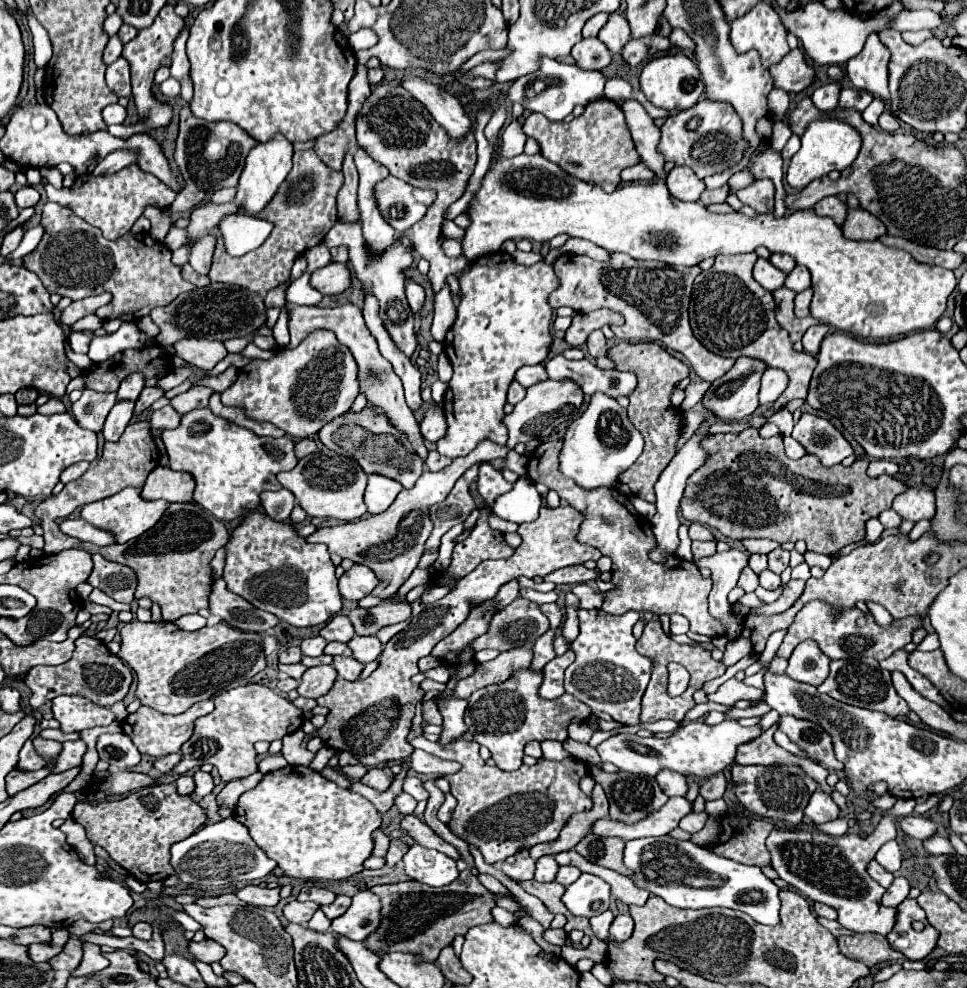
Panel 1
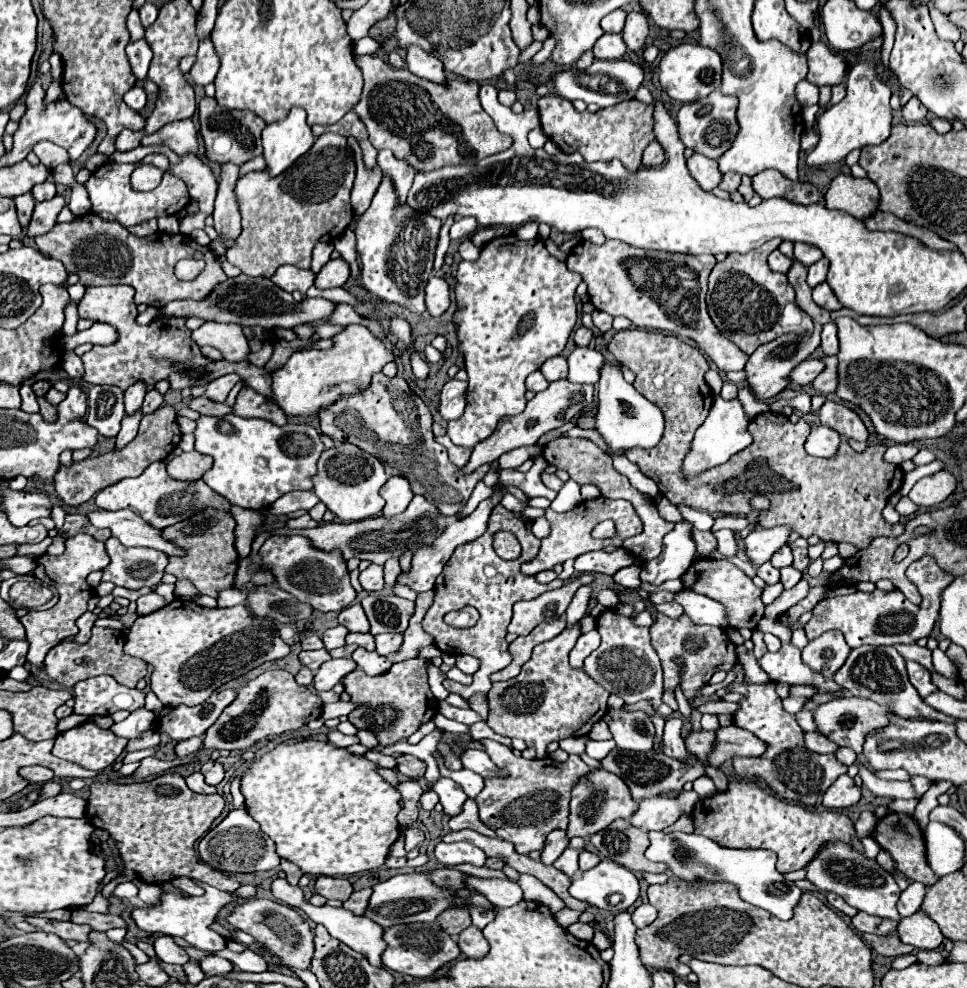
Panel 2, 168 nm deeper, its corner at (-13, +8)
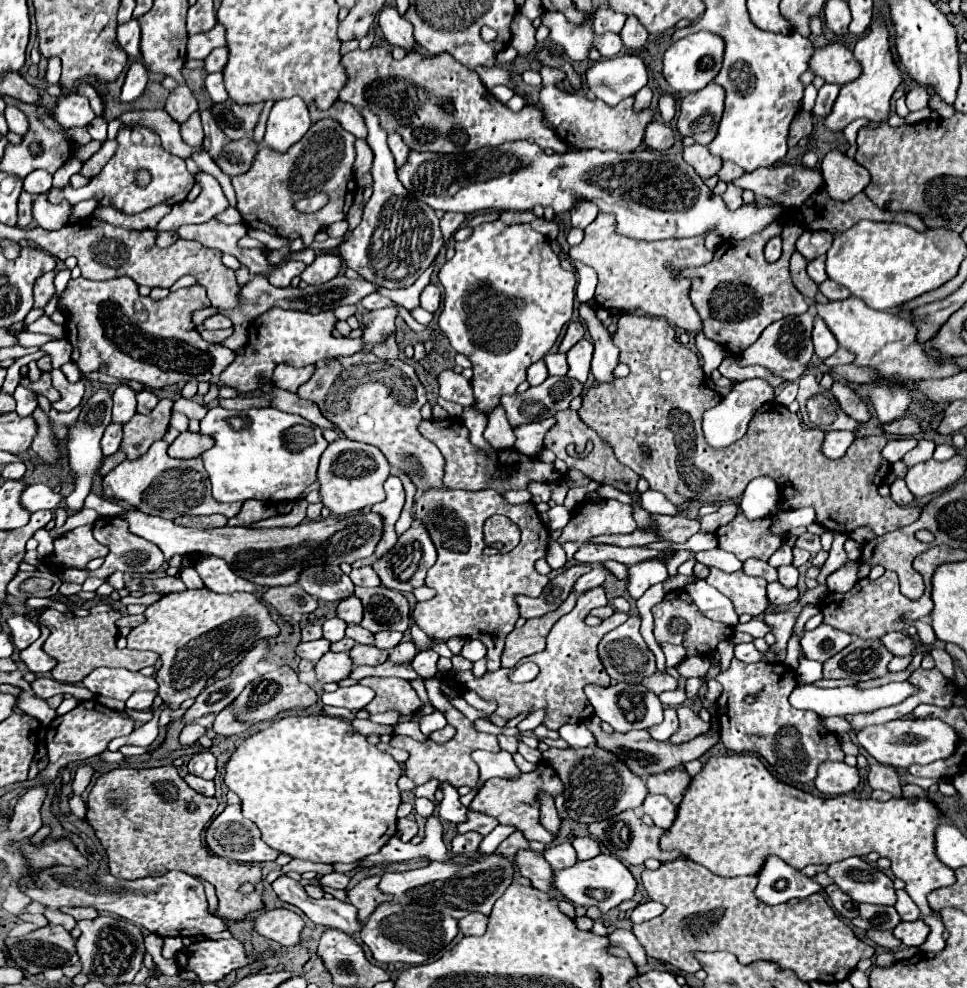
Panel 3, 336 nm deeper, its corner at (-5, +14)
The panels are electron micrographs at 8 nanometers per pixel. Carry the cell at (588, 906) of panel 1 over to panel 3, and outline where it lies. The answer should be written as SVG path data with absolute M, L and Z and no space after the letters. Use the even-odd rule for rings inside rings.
M598 854L592 860L576 862L570 868L556 870L554 872L554 884L564 894L566 900L574 902L576 906L586 906L586 908L588 906L598 906L602 914L606 914L610 908L616 908L620 902L630 900L634 896L634 890L636 890L636 880L630 874L630 870L618 858L614 858L610 854ZM592 890L604 890L608 894L606 900L594 900Z

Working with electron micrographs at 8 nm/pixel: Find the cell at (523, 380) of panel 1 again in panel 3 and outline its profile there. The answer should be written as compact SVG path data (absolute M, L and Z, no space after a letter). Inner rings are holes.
M556 352L556 354L548 354L544 356L544 362L546 362L546 368L548 372L554 376L564 376L566 370L568 370L568 364L566 364L566 356L562 352Z

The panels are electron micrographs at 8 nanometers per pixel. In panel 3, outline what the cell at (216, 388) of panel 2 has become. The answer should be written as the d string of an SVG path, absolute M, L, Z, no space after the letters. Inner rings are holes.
M272 308L252 326L248 328L248 344L244 348L242 356L236 356L236 360L220 374L218 384L230 386L238 392L252 392L258 388L258 380L270 380L272 370L280 362L292 362L294 366L308 366L308 364L318 364L334 356L350 356L360 352L362 342L360 340L346 340L346 338L334 338L334 314L320 312L320 314L308 314L308 312L298 312L298 310L282 310L282 308Z

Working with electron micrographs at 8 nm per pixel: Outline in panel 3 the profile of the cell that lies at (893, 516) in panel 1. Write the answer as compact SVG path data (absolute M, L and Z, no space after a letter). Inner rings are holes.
M898 478L898 480L890 486L890 496L892 496L892 500L894 500L898 506L908 506L908 504L914 502L914 496L910 494L910 490L908 490L908 486L906 486L906 482L904 482L902 478Z

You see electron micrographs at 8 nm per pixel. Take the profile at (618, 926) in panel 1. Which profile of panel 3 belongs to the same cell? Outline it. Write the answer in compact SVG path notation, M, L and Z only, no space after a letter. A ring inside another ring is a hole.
M648 900L648 902L642 902L642 904L638 904L638 906L632 910L632 914L630 914L630 920L632 920L632 924L642 924L644 920L652 920L652 918L660 916L662 912L664 912L664 904Z

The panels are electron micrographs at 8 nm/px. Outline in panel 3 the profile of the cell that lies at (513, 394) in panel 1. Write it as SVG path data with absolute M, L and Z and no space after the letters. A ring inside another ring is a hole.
M540 360L540 362L534 362L534 364L528 368L526 380L530 382L530 386L542 384L546 378L548 378L548 370L546 370L546 364L544 364L542 360Z

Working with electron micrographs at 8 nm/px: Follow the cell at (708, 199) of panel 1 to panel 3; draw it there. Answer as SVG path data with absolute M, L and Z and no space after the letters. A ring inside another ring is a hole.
M724 162L722 168L720 168L720 172L718 172L718 178L724 180L724 182L732 182L732 180L740 178L742 174L744 174L744 170L740 166L736 166L734 162Z

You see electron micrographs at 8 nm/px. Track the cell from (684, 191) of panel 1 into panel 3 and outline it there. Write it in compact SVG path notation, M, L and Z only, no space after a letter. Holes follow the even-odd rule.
M692 144L692 146L684 148L684 160L696 170L696 174L702 180L714 176L720 170L720 166L722 166L722 160L712 156L708 152L708 148L702 146L702 144Z

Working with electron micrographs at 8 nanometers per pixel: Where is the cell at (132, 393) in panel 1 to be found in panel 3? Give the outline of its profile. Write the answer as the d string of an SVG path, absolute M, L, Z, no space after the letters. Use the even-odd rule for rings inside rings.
M120 384L114 394L114 408L112 408L112 422L126 424L136 414L136 392L128 384Z

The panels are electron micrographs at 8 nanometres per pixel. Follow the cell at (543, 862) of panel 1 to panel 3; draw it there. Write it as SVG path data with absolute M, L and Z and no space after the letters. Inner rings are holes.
M564 842L564 844L552 844L548 846L544 852L542 852L544 860L554 868L554 870L562 870L562 868L568 868L568 866L574 866L576 864L576 852L574 848Z

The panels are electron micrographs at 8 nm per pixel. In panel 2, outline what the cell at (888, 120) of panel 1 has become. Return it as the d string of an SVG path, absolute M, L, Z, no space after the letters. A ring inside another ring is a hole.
M914 96L904 108L902 108L902 116L908 120L908 122L920 122L924 120L928 114L928 108Z

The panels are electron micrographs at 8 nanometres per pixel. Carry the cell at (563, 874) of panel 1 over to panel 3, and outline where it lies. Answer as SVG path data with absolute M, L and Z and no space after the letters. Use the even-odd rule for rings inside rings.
M588 836L588 838L576 838L576 840L572 842L572 846L574 846L576 854L578 854L578 860L590 860L590 858L594 858L594 856L600 854L598 842L592 840L590 836Z

